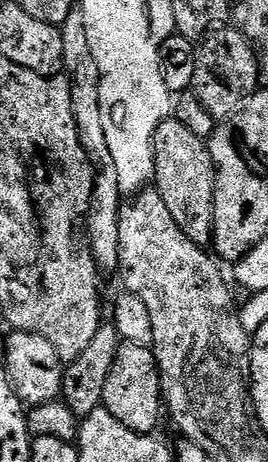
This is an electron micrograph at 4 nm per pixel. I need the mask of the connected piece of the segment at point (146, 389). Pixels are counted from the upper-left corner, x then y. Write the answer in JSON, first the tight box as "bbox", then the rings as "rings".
{"bbox":[101,343,163,435],"rings":[[[123,343],[117,348],[111,375],[107,375],[107,387],[103,387],[101,404],[123,423],[123,427],[146,435],[154,432],[153,428],[161,421],[161,413],[163,417],[163,398],[161,372],[150,346]]]}

